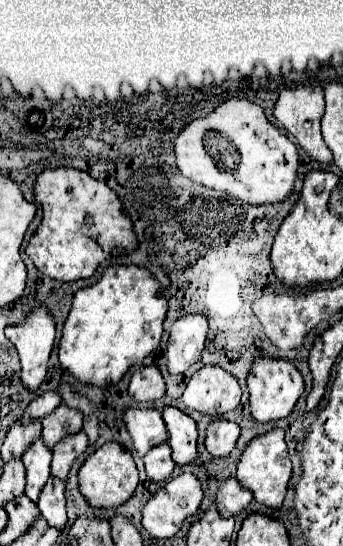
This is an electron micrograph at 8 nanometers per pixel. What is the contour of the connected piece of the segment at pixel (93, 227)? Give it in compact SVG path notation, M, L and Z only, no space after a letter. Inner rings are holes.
M54 168L36 176L34 198L42 204L44 218L26 246L28 258L48 278L72 282L90 278L114 250L134 250L136 236L116 192L84 170Z

